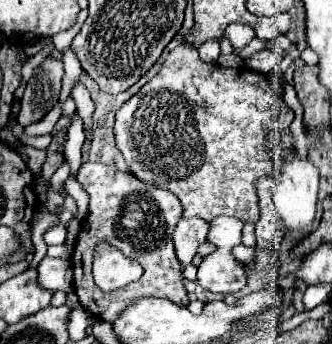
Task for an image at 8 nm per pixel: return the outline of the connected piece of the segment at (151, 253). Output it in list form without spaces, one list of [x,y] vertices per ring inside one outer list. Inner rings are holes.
[[[85,163],[79,169],[77,181],[81,183],[81,187],[89,195],[89,215],[83,221],[83,227],[81,227],[79,235],[77,235],[77,243],[75,243],[75,251],[73,251],[73,269],[77,273],[77,277],[75,277],[75,293],[79,297],[79,303],[91,315],[95,315],[99,319],[105,319],[109,323],[113,323],[131,303],[135,303],[137,297],[165,297],[165,299],[171,299],[177,305],[187,305],[189,299],[187,299],[187,289],[185,289],[183,275],[181,275],[181,263],[177,261],[177,255],[175,255],[175,249],[173,249],[173,241],[171,241],[171,233],[173,233],[177,221],[181,219],[181,213],[183,213],[179,199],[173,193],[165,191],[165,189],[159,189],[159,187],[153,187],[153,185],[145,185],[145,183],[137,181],[131,173],[119,171],[113,165],[105,165],[105,163]],[[101,237],[113,241],[113,245],[117,249],[121,249],[125,256],[137,261],[143,267],[143,275],[141,275],[141,279],[137,283],[131,283],[131,287],[121,287],[121,289],[117,289],[113,293],[99,291],[99,287],[91,279],[91,257],[93,257],[93,245]]]

